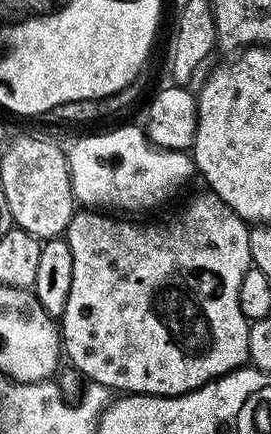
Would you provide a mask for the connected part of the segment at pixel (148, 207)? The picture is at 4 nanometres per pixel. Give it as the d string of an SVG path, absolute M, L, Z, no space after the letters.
M125 124L122 128L113 128L110 132L101 132L98 136L85 136L77 140L67 152L73 198L78 205L93 210L116 210L121 214L149 212L160 204L165 204L192 176L195 176L193 157L188 151L176 152L155 146L145 135L144 127Z

